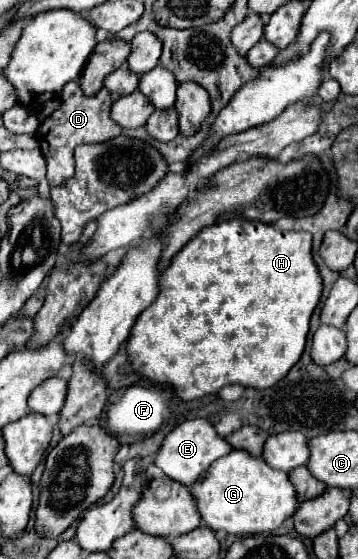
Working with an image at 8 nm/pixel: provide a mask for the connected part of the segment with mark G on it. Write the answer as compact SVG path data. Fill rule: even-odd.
M233 449L229 455L211 463L209 471L193 485L191 491L197 497L197 505L207 527L211 527L213 531L225 531L233 535L255 535L255 533L275 531L277 527L283 525L285 519L293 517L293 513L299 507L297 491L293 483L289 481L289 475L269 467L263 457L251 457L247 451L241 451L241 449Z

